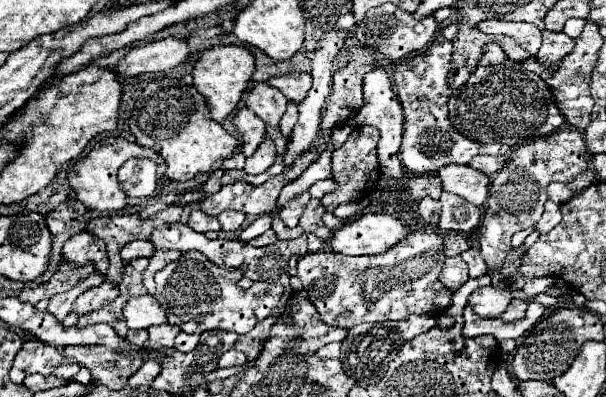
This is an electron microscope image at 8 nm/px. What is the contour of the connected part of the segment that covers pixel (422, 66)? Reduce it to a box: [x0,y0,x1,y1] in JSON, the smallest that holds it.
[394,35,510,175]

